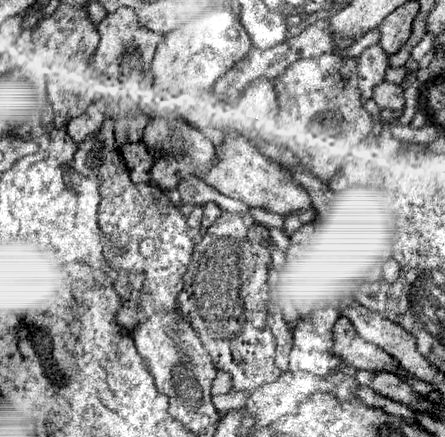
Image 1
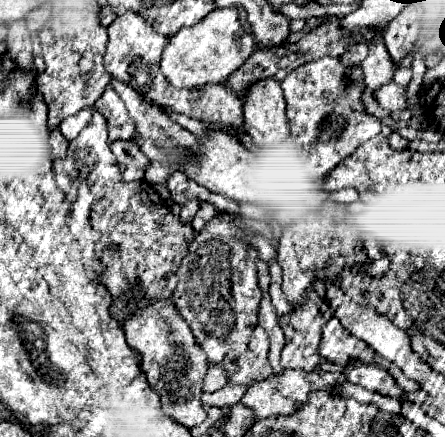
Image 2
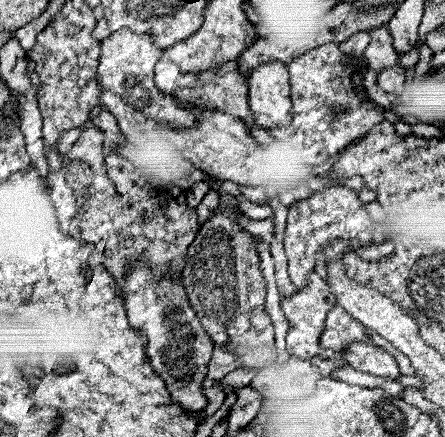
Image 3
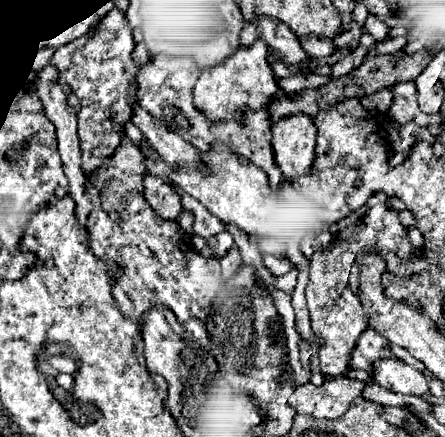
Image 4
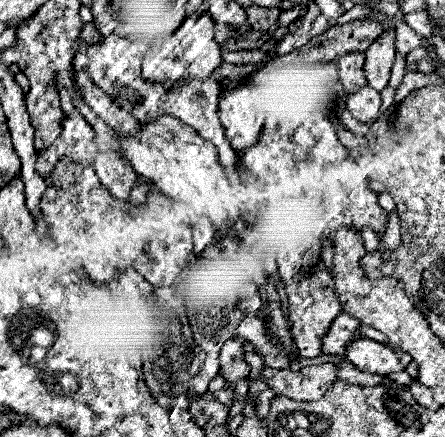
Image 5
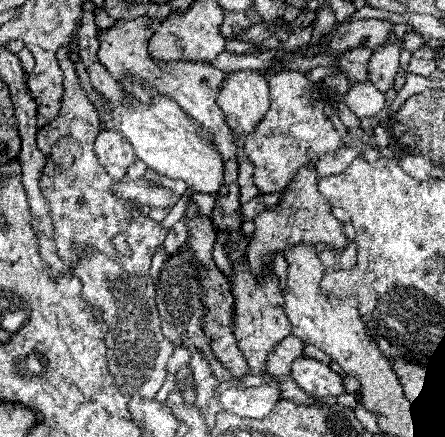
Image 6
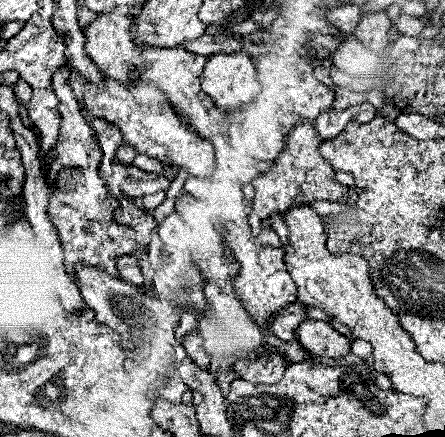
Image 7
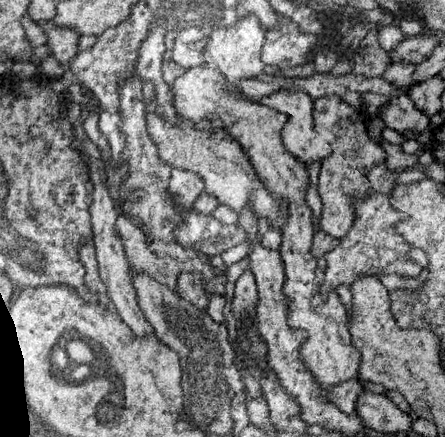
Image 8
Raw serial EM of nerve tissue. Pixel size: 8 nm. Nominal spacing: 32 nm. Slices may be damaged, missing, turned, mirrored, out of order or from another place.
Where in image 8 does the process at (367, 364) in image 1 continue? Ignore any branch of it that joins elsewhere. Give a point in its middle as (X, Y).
(345, 396)

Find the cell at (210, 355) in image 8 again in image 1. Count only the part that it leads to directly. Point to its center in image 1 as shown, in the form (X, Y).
(183, 372)

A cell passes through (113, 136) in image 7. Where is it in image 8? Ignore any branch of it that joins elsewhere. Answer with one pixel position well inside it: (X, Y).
(186, 188)

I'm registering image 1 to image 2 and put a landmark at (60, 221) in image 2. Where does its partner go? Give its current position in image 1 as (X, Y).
(67, 224)

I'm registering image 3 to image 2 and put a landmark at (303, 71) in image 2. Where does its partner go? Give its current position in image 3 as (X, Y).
(309, 57)

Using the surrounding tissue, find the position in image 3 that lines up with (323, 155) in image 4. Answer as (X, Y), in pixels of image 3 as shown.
(298, 101)

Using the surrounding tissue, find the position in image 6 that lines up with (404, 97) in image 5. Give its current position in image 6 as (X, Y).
(408, 97)

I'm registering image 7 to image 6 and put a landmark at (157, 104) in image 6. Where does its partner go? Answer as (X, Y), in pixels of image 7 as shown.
(143, 92)

